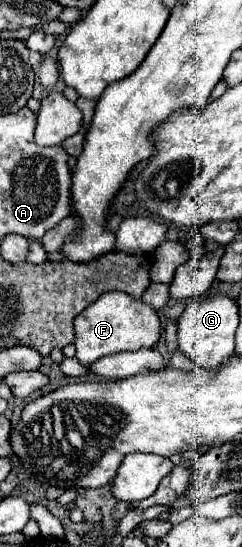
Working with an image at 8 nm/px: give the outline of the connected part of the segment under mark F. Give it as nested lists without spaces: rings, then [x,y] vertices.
[[[107,292],[75,318],[75,348],[77,348],[75,358],[79,360],[79,364],[87,366],[109,354],[153,348],[159,336],[161,336],[161,322],[153,306],[125,292]]]

